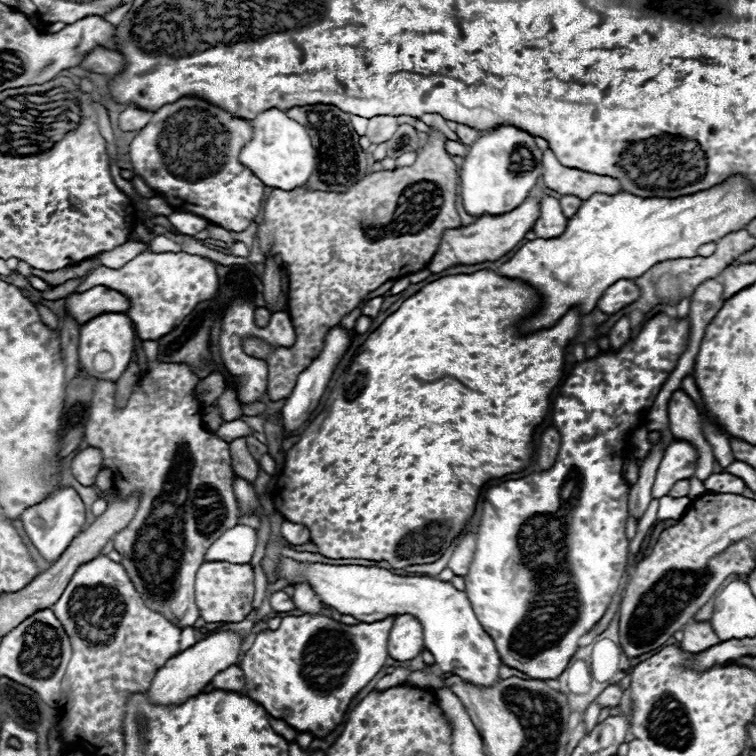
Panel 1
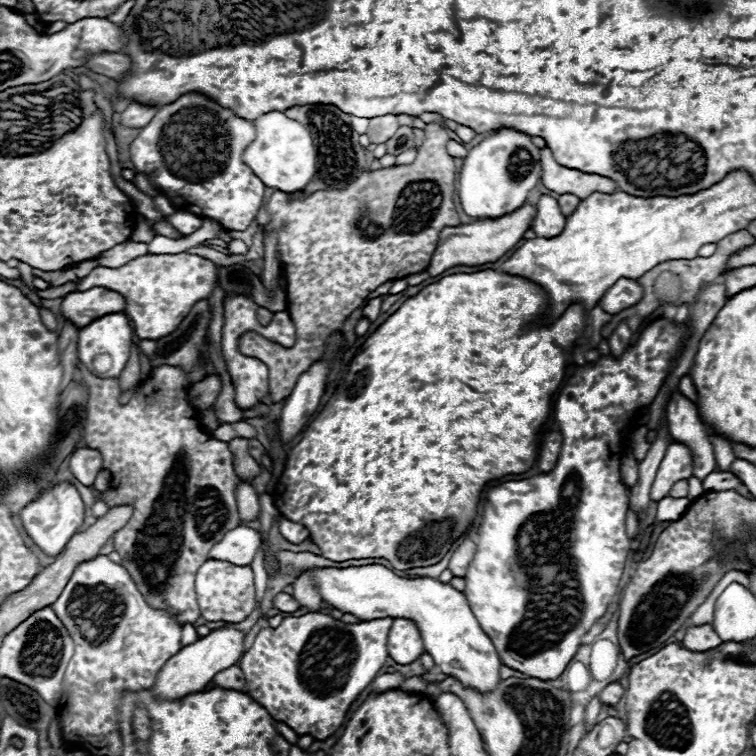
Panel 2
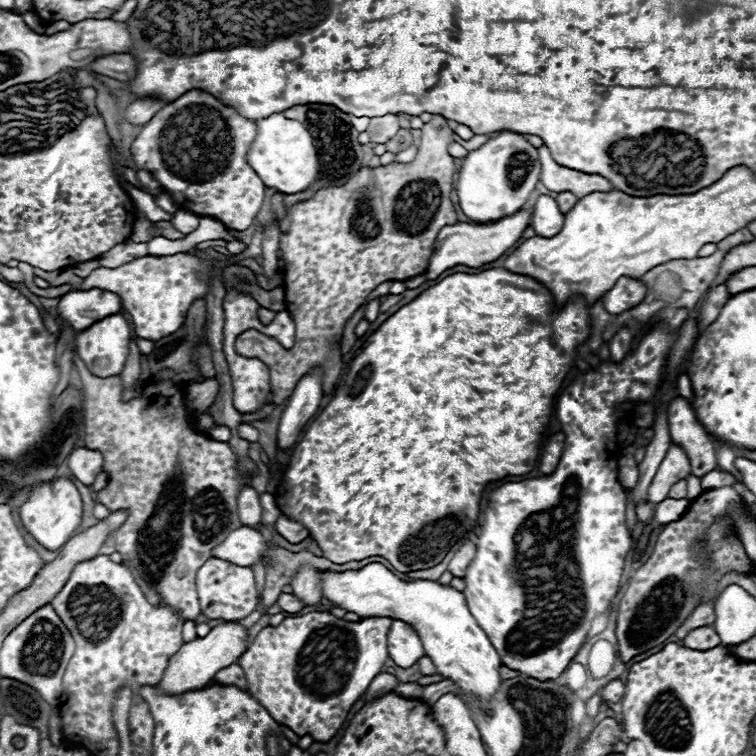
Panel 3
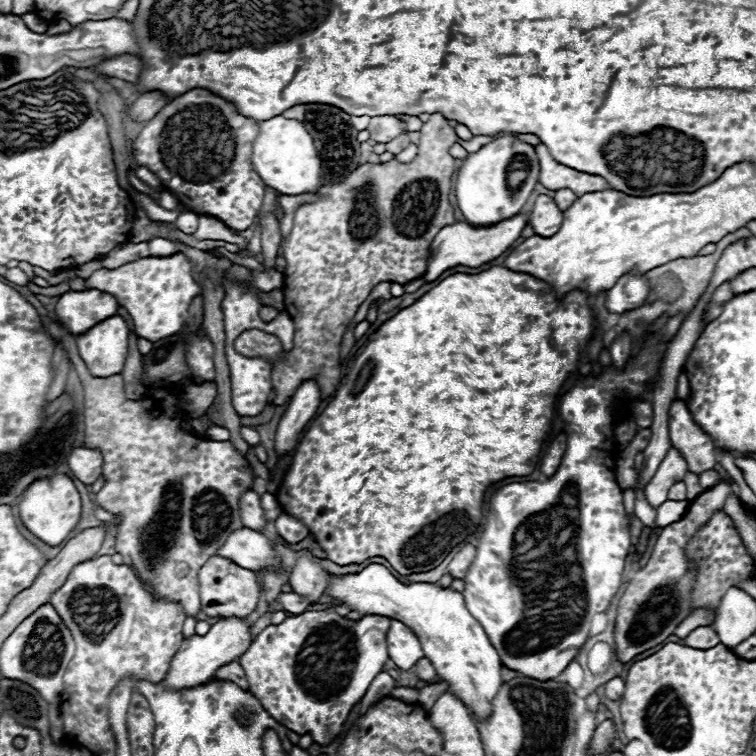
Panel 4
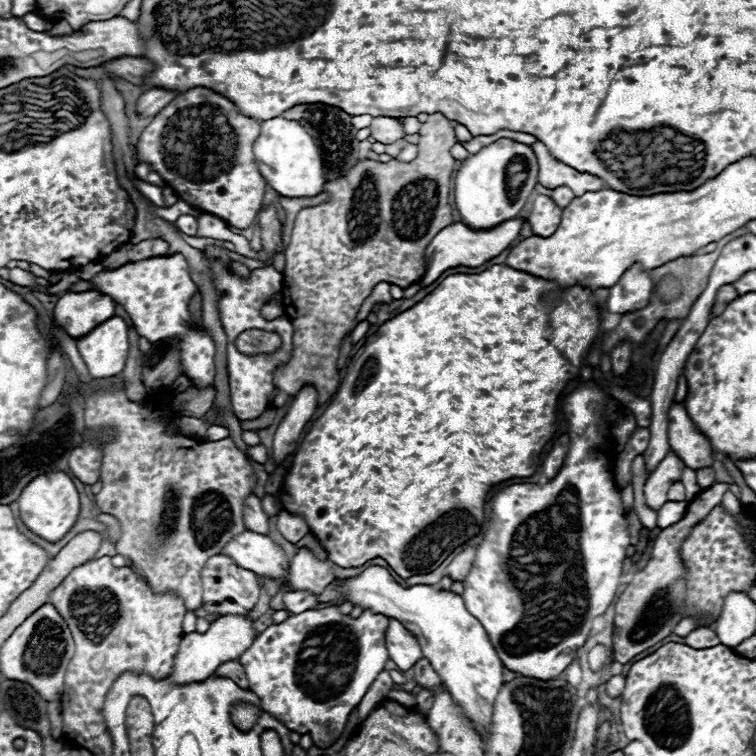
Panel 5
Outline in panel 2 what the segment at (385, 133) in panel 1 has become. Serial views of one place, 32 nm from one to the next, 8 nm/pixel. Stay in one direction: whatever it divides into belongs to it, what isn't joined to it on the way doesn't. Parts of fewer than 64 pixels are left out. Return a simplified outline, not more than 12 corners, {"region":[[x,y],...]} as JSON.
{"region":[[394,114],[370,118],[370,142],[382,144],[400,128]]}

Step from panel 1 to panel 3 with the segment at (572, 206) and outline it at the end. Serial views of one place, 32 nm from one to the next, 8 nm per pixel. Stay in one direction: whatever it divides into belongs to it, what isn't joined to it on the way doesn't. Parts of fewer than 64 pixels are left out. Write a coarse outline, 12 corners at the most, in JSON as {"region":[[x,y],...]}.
{"region":[[560,192],[556,202],[566,214],[574,204],[572,192]]}

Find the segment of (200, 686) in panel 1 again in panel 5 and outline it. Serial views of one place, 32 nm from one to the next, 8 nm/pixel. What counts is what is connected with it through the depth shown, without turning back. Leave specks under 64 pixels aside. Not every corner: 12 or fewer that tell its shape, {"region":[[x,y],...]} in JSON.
{"region":[[250,614],[184,634],[170,678],[202,682],[256,640]]}

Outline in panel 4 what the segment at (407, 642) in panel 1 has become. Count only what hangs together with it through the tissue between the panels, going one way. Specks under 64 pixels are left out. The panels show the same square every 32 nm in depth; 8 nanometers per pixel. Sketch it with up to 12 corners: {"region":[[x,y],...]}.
{"region":[[390,620],[386,642],[402,670],[424,658],[416,634]]}

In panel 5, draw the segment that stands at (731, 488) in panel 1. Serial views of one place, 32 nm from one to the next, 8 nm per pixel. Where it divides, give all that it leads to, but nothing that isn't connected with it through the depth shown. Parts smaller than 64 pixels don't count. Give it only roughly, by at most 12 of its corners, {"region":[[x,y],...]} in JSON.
{"region":[[712,468],[696,470],[696,484],[702,490],[712,486]]}

